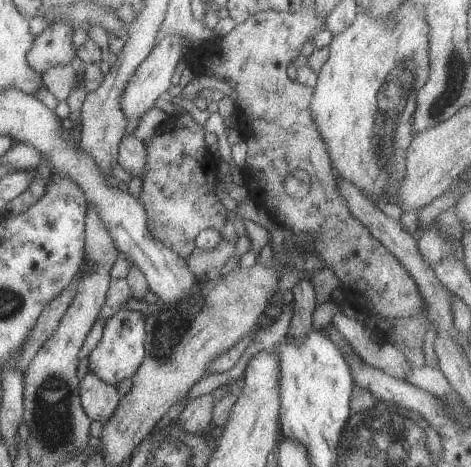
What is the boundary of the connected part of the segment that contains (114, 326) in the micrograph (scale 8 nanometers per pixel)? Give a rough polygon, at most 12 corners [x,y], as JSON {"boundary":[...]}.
{"boundary":[[120,310],[88,355],[96,378],[116,385],[144,360],[145,314]]}

